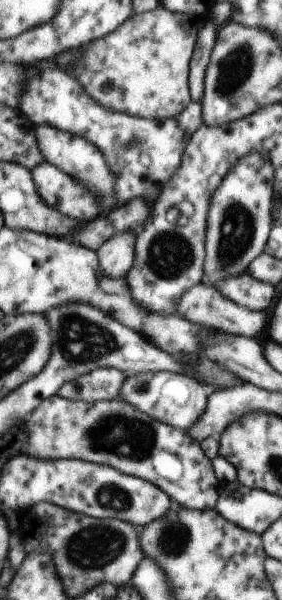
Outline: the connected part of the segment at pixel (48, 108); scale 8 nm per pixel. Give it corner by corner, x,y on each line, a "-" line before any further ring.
41,62
41,76
31,76
29,92
25,90
18,109
35,125
49,125
75,136
85,137
103,154
115,178
115,208
123,209
133,198
157,198
169,176
179,168
181,152
191,136
179,128
177,118
159,120
129,116
99,106
70,73
53,68
53,62

